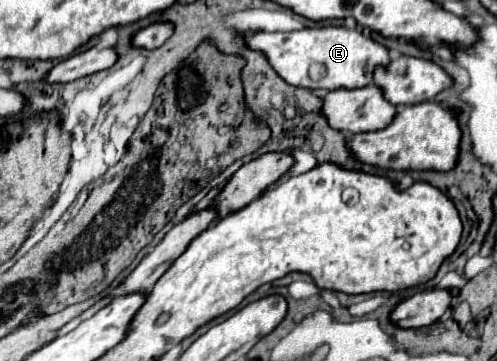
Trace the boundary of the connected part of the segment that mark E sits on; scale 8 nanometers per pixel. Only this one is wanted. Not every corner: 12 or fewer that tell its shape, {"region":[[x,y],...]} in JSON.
{"region":[[345,27],[253,33],[277,75],[305,89],[357,89],[389,51]]}

